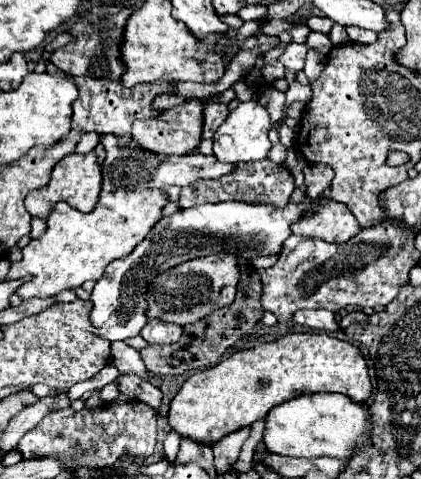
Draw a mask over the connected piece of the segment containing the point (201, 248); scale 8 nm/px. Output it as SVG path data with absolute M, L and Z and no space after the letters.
M306 194L300 202L294 202L290 198L286 206L220 202L178 210L172 216L160 218L158 224L154 224L154 228L150 230L150 236L146 236L126 258L112 260L106 266L104 276L96 282L90 294L90 322L94 326L94 334L110 342L140 334L140 330L148 322L144 298L146 288L158 276L158 272L174 268L186 260L194 260L196 256L210 256L226 250L234 252L240 262L250 262L254 256L280 254L284 240L292 234L290 226L312 210L312 202L314 200Z

